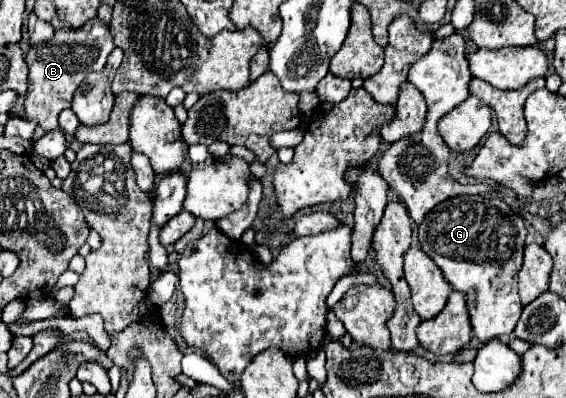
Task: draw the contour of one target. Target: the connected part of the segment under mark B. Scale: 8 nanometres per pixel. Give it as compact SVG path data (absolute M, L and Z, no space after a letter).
M92 18L88 26L80 30L56 30L54 36L40 44L32 46L26 54L26 64L30 68L28 80L30 90L26 94L26 118L38 120L38 124L46 130L58 128L58 114L64 108L70 108L74 90L78 84L94 70L102 70L106 66L108 54L114 50L110 26L104 24L100 18Z

